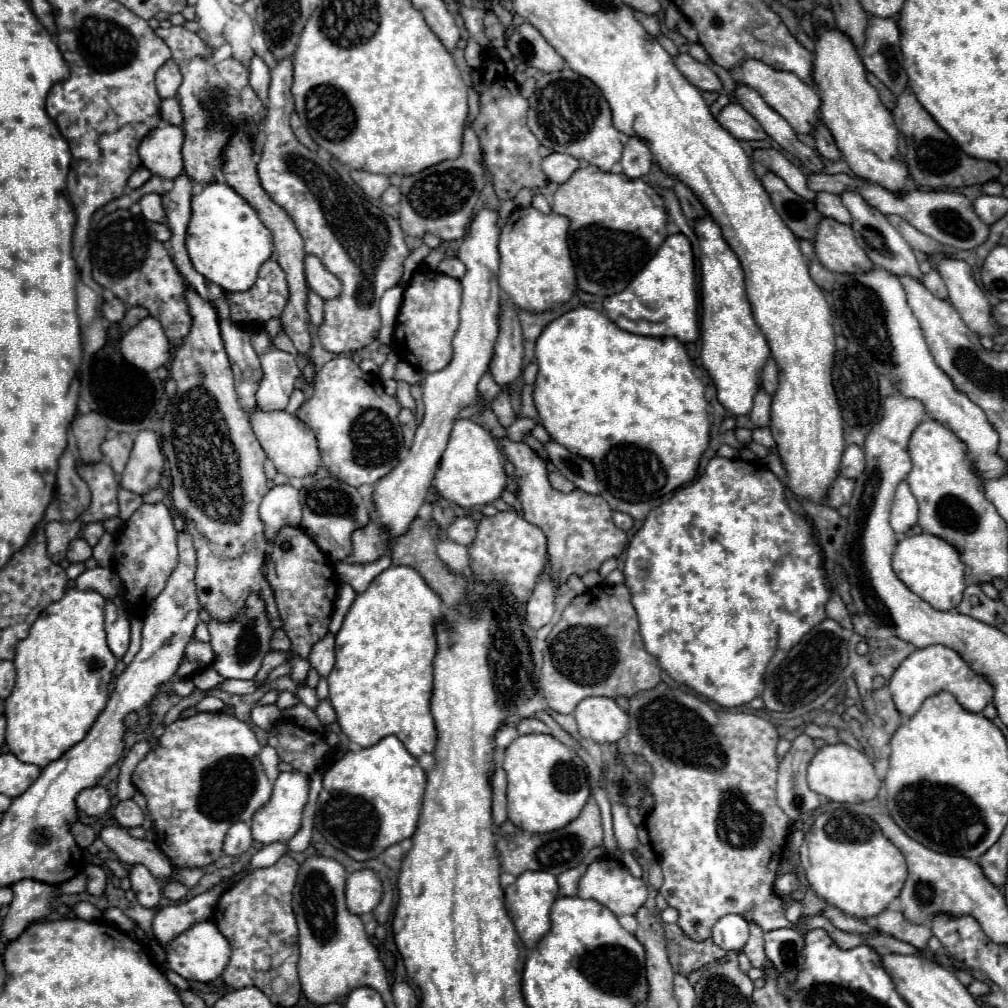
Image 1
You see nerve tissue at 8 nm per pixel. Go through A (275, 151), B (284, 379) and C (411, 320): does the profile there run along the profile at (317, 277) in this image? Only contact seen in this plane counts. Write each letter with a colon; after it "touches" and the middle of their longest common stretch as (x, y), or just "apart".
A: touches (331, 273)
B: apart
C: apart

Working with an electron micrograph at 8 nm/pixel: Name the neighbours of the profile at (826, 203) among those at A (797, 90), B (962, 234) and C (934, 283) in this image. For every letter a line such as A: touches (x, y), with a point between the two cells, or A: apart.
A: apart
B: touches (828, 192)
C: apart

